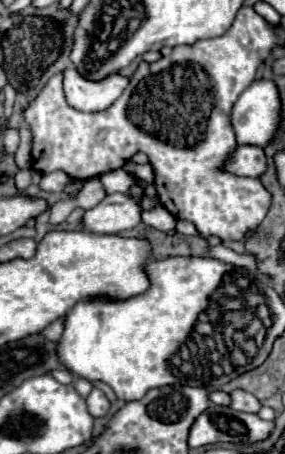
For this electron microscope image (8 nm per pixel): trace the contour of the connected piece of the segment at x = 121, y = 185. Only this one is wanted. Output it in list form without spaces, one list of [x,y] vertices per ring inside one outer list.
[[[114,169],[114,171],[110,171],[110,173],[100,175],[100,183],[104,185],[104,191],[106,191],[108,195],[120,191],[120,193],[126,193],[126,195],[134,197],[134,195],[130,193],[130,189],[132,189],[134,185],[138,185],[140,181],[134,179],[132,175],[128,175],[124,169]]]

